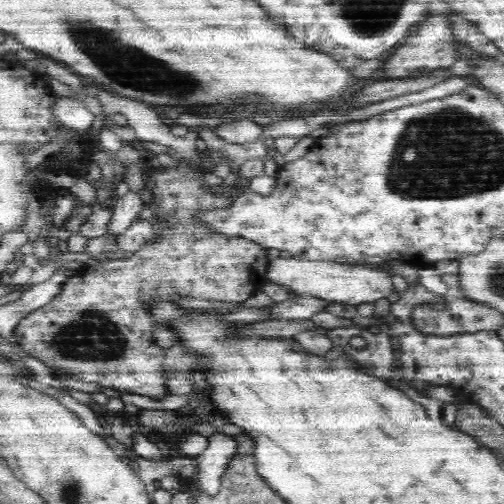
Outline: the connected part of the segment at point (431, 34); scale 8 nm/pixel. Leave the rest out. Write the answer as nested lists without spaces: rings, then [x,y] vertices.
[[[431,16],[423,20],[416,30],[406,36],[406,42],[401,43],[400,48],[396,48],[384,62],[380,70],[380,81],[385,80],[406,80],[420,74],[432,74],[434,70],[447,69],[454,61],[455,52],[449,36],[449,28],[445,18],[441,16]]]

